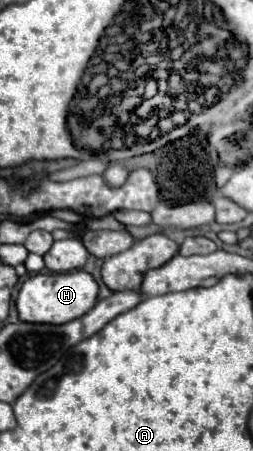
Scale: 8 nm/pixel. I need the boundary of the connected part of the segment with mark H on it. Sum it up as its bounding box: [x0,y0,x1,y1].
[17,269,99,325]

